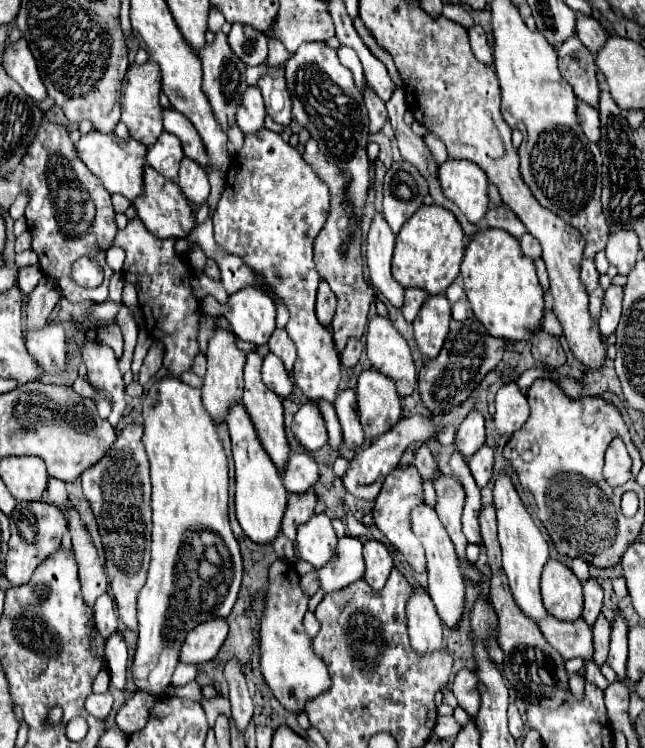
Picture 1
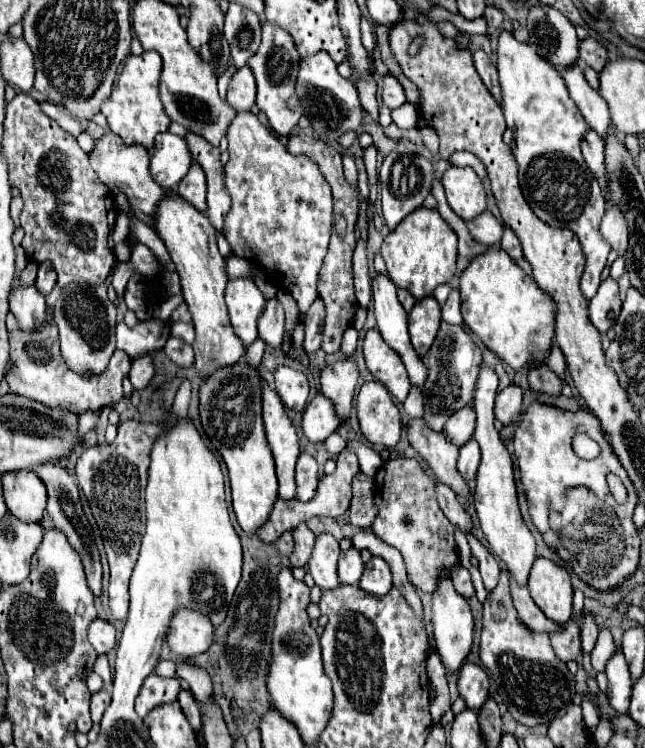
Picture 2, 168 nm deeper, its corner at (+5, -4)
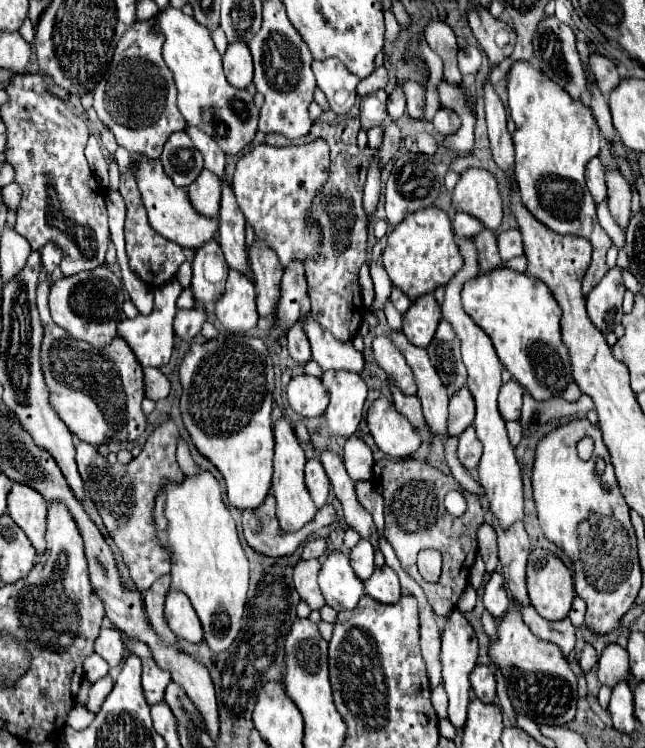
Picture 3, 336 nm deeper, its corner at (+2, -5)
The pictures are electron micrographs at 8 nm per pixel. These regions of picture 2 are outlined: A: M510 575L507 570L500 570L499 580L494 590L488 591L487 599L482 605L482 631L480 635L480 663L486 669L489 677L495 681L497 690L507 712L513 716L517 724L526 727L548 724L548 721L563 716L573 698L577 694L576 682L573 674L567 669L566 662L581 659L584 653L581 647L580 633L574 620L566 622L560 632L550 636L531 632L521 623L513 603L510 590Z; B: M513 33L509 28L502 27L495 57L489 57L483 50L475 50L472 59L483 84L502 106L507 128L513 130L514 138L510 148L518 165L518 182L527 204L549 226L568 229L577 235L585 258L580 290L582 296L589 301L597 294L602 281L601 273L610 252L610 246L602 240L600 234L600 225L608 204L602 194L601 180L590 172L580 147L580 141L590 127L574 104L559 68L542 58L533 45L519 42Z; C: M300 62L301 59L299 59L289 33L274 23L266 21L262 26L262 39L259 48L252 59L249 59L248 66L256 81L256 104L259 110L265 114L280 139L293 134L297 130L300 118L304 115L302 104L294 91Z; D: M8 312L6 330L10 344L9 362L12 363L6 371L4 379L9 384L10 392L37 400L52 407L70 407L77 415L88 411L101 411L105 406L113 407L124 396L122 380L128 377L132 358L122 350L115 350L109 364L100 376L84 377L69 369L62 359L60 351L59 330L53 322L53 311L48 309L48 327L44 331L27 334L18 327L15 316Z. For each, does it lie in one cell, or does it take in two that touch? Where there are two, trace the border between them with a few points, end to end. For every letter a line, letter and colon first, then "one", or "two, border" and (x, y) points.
A: two, border (549, 636), (550, 645), (555, 655), (565, 662)
B: two, border (494, 58), (501, 96), (500, 103)
C: one
D: one

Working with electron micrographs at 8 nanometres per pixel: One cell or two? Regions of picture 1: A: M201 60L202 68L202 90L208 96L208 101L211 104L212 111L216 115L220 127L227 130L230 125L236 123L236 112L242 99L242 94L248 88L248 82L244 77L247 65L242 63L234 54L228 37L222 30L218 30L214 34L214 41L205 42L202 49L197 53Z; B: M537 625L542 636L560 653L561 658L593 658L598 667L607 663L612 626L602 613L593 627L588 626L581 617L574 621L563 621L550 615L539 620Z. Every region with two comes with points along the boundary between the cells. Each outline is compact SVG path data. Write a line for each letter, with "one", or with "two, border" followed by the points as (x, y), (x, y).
A: one
B: two, border (592, 627), (592, 642), (592, 657)

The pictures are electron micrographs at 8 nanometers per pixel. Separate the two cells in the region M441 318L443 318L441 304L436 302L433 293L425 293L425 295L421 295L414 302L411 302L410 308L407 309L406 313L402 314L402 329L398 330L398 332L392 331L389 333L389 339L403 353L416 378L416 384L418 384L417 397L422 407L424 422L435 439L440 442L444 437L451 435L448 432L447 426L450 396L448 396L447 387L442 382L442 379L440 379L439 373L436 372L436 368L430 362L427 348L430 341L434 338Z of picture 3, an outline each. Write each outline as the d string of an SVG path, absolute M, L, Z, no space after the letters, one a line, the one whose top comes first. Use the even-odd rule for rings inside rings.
M425 293L411 302L410 308L402 314L401 331L412 345L428 348L441 318L441 304L436 302L433 293Z
M401 330L392 331L389 335L389 339L398 346L412 368L416 384L418 384L417 397L422 407L424 422L435 439L441 442L444 437L451 435L447 426L450 400L447 387L430 362L427 348L412 345Z

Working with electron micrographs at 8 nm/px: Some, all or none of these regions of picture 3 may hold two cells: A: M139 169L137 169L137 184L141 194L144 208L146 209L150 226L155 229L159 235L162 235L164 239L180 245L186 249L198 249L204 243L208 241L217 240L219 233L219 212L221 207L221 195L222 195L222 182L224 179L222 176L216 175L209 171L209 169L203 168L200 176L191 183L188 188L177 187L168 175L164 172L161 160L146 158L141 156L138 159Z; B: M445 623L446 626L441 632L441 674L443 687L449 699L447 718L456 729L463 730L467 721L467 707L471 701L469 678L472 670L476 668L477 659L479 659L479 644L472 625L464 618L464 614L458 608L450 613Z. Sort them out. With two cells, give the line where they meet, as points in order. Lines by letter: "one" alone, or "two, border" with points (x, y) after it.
A: two, border (187, 188), (188, 198), (199, 212), (206, 216), (218, 217)
B: one

